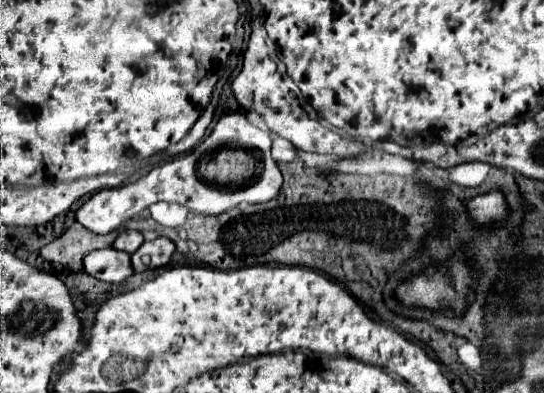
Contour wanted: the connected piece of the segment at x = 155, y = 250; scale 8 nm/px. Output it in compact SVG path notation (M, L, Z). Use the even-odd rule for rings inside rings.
M157 237L153 241L145 241L131 255L131 263L133 263L135 273L167 265L171 255L173 255L173 251L175 251L175 243L171 239L167 239L167 237Z

